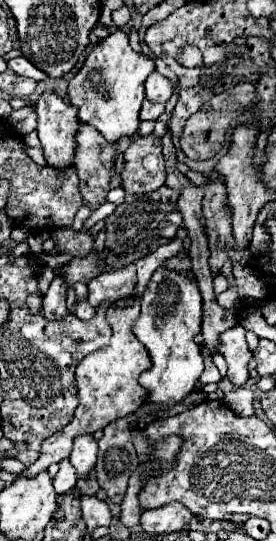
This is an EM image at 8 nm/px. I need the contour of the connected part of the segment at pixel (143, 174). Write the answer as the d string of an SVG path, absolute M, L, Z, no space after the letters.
M138 136L124 152L126 166L122 170L122 188L128 194L146 194L164 186L166 168L162 158L160 140L150 136Z

